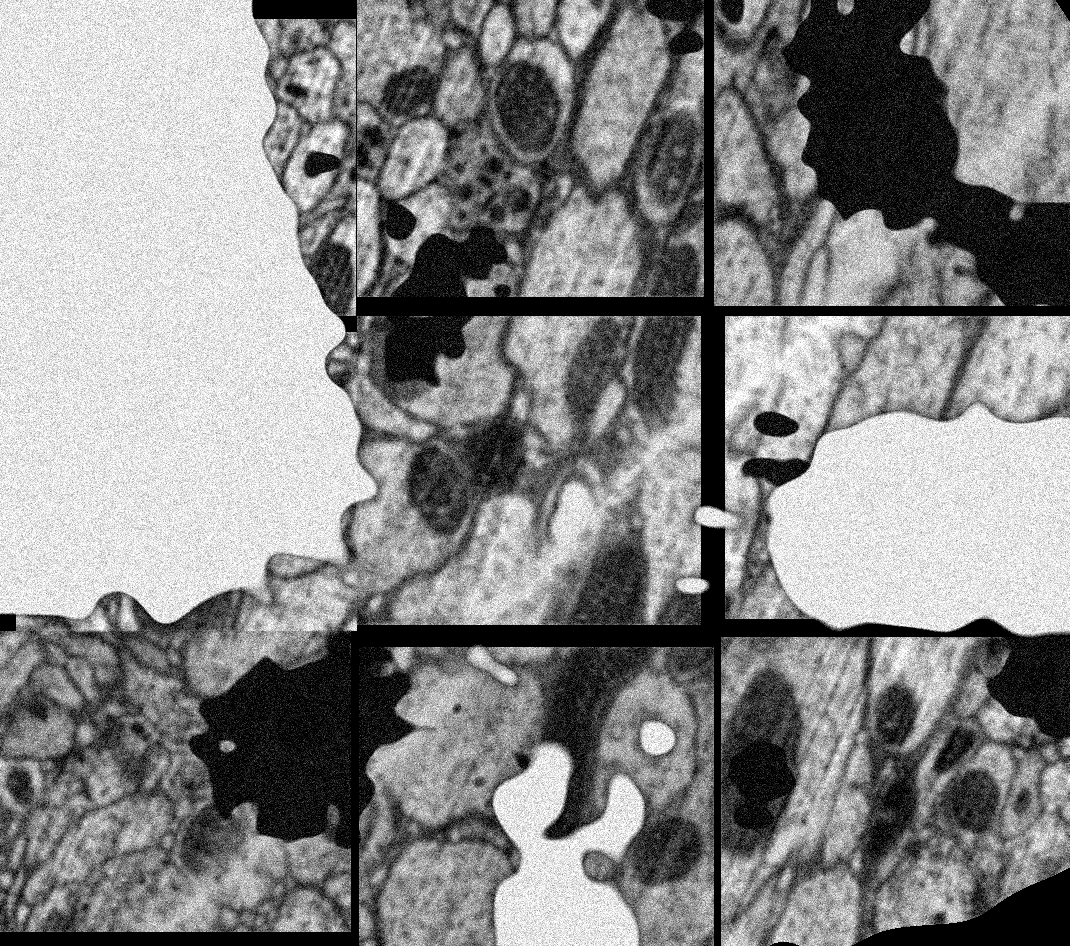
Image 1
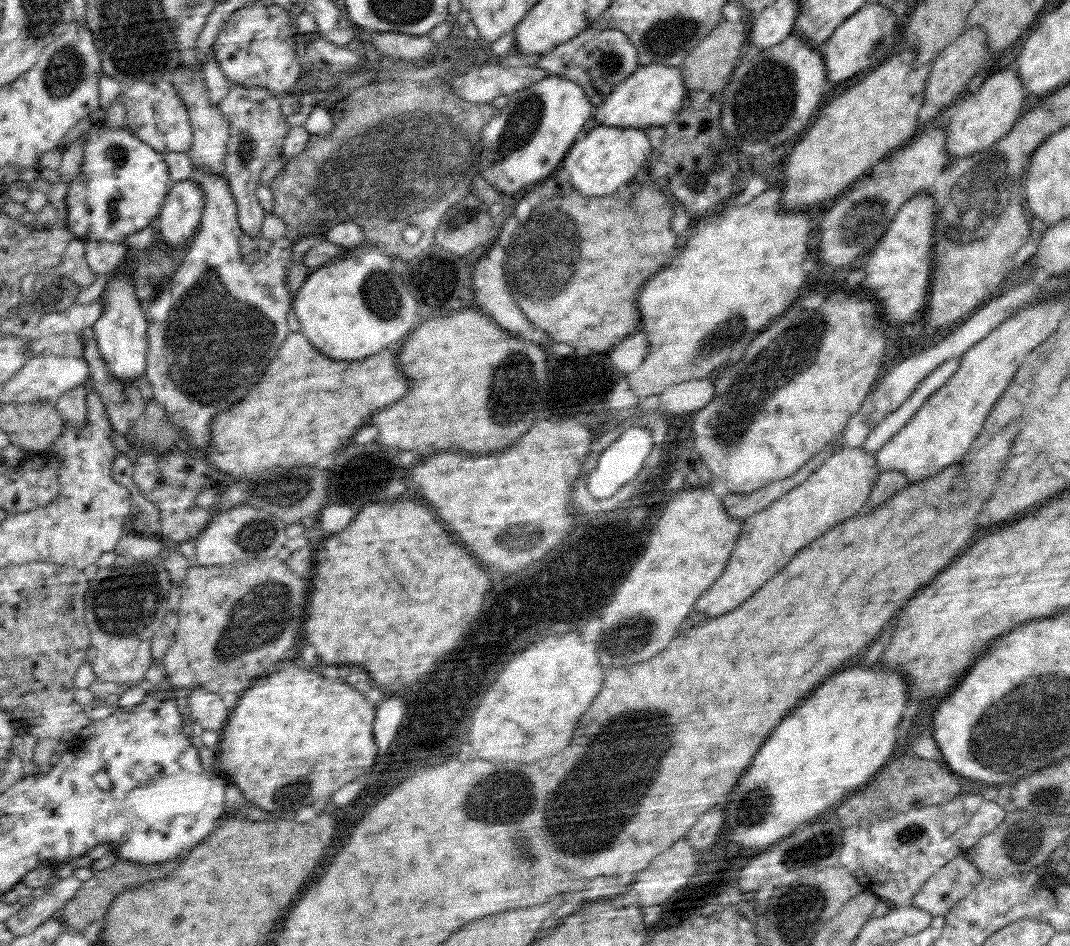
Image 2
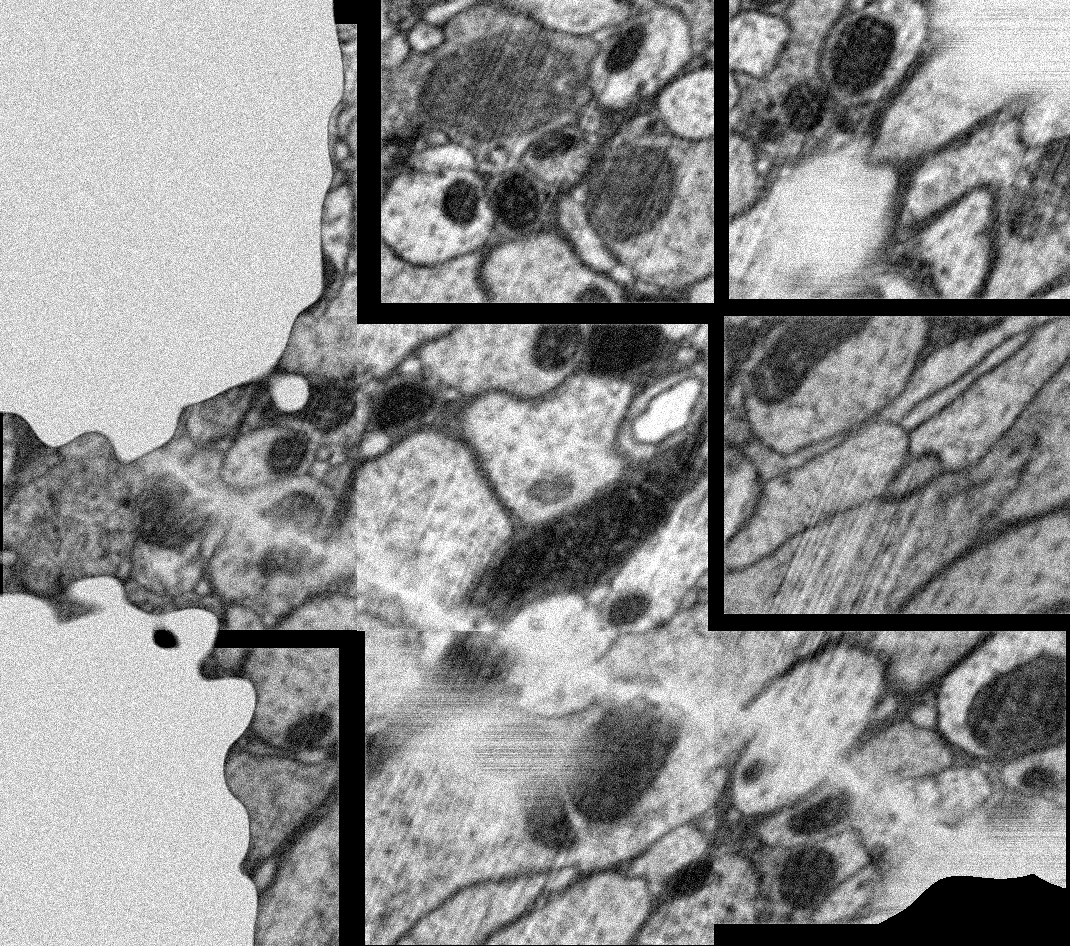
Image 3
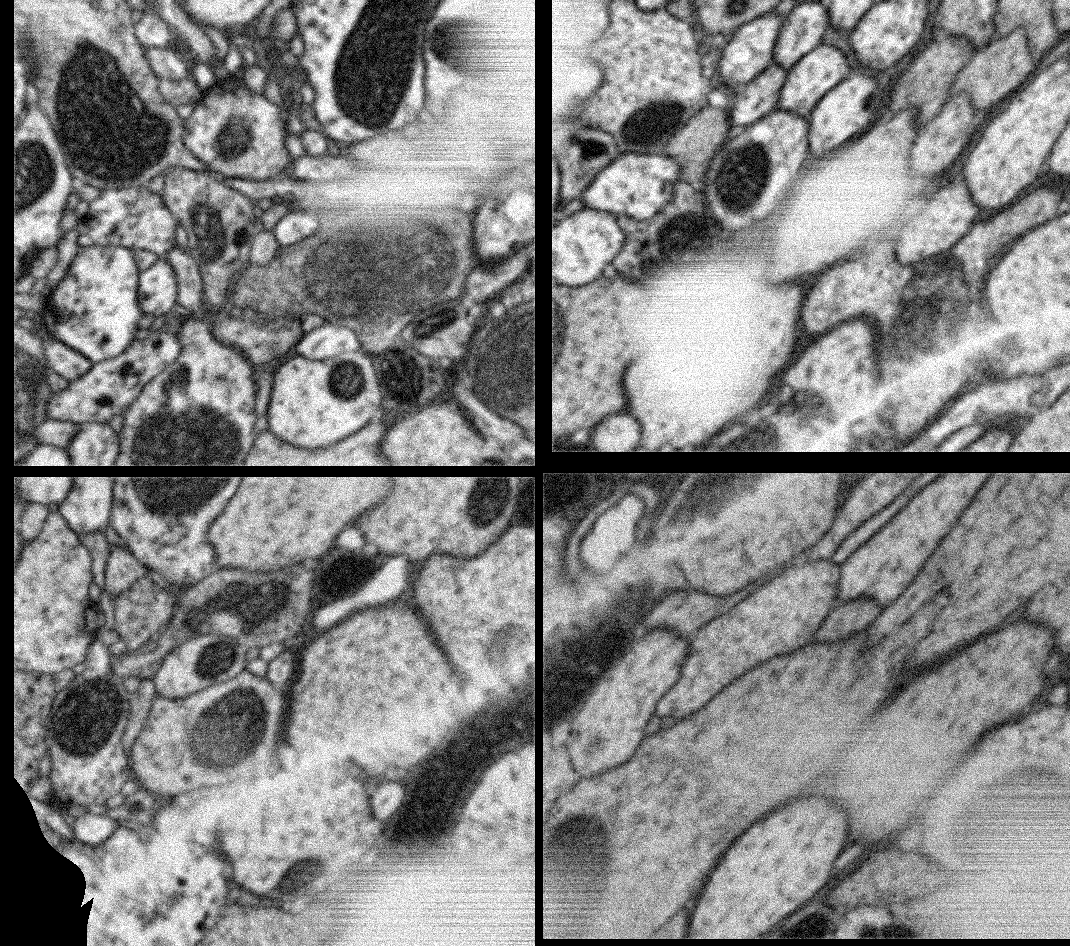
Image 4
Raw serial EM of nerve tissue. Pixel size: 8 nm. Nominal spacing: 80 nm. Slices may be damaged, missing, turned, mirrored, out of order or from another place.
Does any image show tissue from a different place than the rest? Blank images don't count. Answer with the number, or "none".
none

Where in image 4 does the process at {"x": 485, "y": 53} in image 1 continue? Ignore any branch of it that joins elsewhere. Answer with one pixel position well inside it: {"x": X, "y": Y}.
{"x": 761, "y": 95}

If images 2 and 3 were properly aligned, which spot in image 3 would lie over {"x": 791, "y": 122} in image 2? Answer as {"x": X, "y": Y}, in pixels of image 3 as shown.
{"x": 880, "y": 84}

